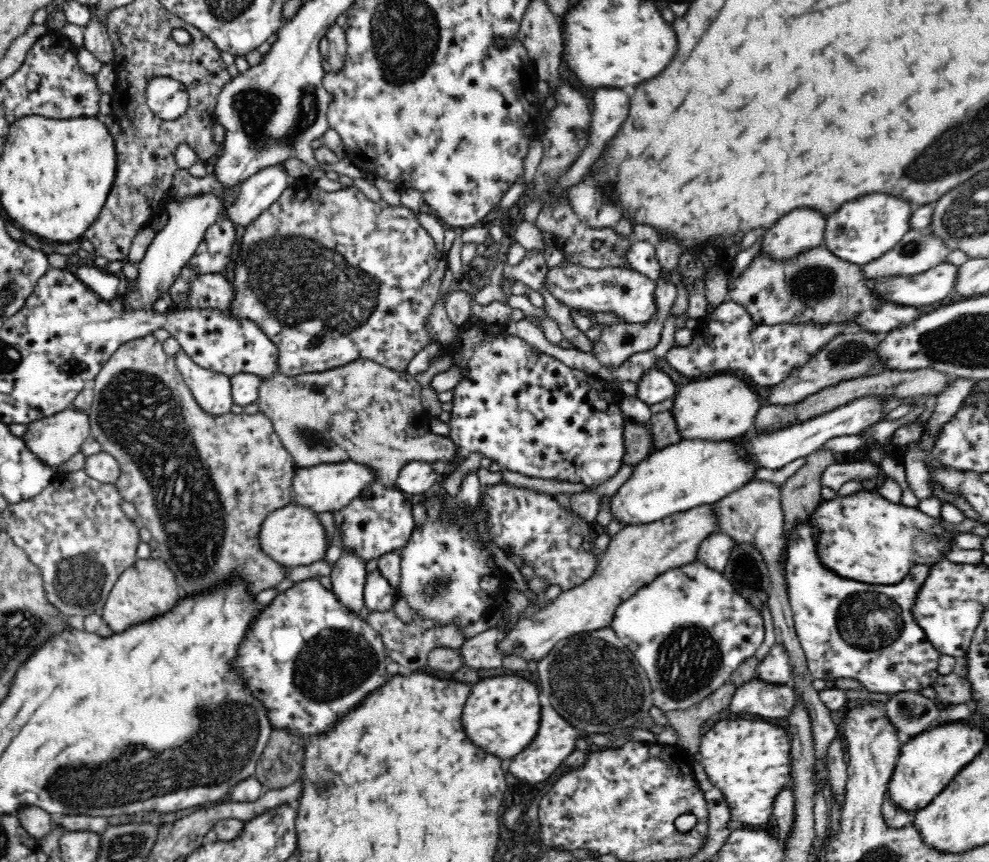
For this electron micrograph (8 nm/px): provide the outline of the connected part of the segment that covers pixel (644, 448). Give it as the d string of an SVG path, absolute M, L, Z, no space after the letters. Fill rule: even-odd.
M626 420L623 435L625 444L623 463L636 466L652 453L651 429L646 425Z

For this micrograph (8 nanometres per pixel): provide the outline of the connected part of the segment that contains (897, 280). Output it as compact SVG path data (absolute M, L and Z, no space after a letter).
M943 263L930 271L921 273L914 277L893 277L892 279L885 279L884 281L870 281L870 287L884 299L884 301L894 302L899 305L906 305L911 307L926 306L926 304L934 304L944 300L951 300L955 283L958 277L958 266L954 264Z

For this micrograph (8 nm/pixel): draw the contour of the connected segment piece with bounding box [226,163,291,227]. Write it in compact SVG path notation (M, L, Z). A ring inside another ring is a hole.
M283 163L274 164L274 166L264 167L256 174L250 176L239 184L238 196L234 205L227 208L226 214L236 225L247 227L253 222L264 210L268 210L280 195L286 190L291 182L291 178L286 173Z

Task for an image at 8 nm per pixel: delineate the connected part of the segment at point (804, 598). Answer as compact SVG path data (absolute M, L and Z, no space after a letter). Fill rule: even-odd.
M808 517L805 521L800 521L789 534L789 539L787 540L787 553L785 554L785 577L787 578L787 589L788 589L788 600L790 601L790 606L794 615L793 621L795 624L795 631L797 632L799 641L801 642L803 651L805 652L807 658L807 665L810 669L811 675L814 679L820 678L824 681L835 681L835 678L855 678L860 681L862 686L866 688L870 693L882 693L892 695L894 693L900 693L903 691L921 691L923 688L932 687L936 678L939 675L936 668L938 668L938 658L940 658L940 653L934 648L934 645L928 640L926 633L922 630L922 627L918 625L914 615L912 615L912 606L916 602L916 594L920 590L920 586L924 584L924 580L930 572L930 566L925 564L916 564L906 580L901 580L894 585L888 584L888 586L862 586L862 584L854 584L847 578L839 577L836 573L832 572L830 569L826 568L820 558L818 558L818 551L816 551L816 544L818 544L818 536L820 536L820 529L810 521Z

